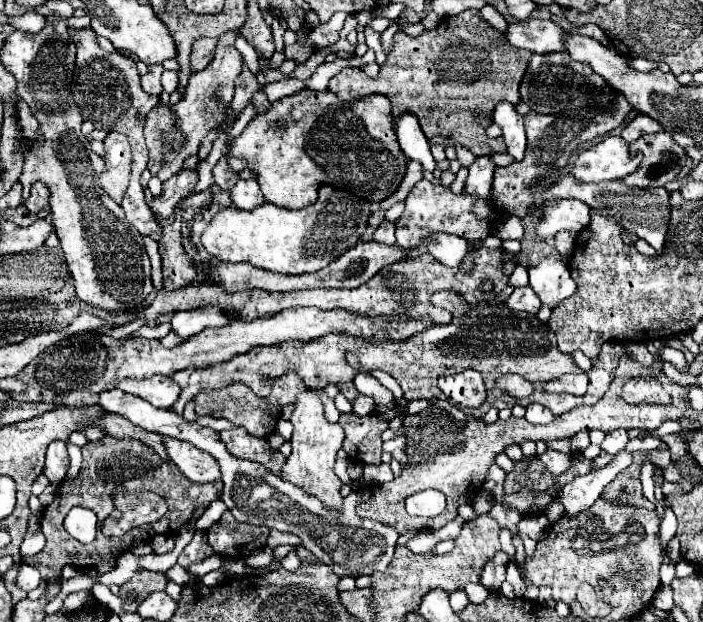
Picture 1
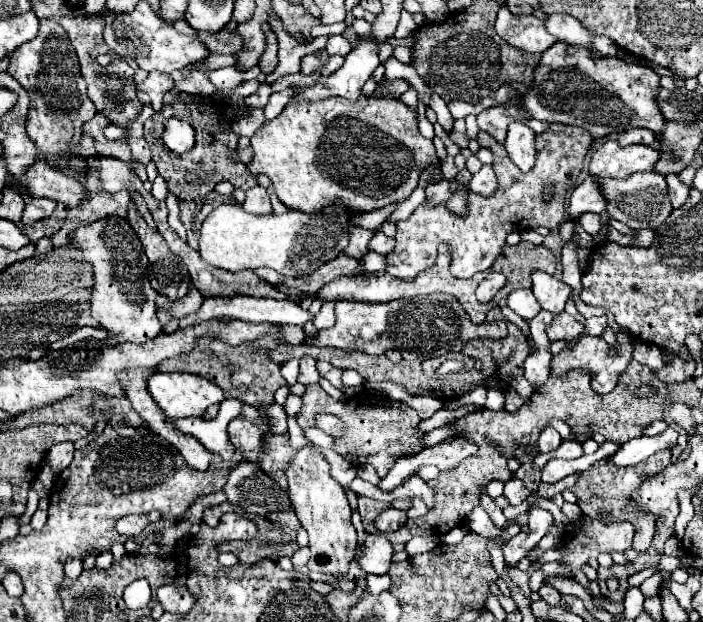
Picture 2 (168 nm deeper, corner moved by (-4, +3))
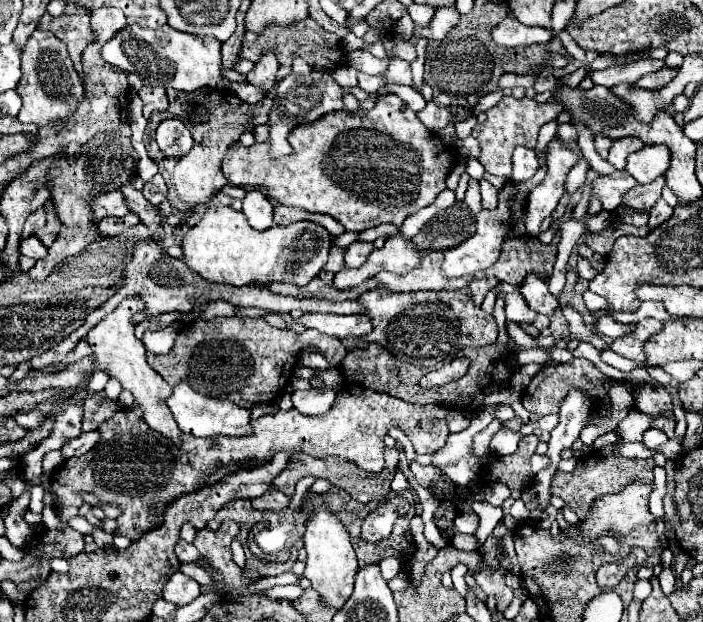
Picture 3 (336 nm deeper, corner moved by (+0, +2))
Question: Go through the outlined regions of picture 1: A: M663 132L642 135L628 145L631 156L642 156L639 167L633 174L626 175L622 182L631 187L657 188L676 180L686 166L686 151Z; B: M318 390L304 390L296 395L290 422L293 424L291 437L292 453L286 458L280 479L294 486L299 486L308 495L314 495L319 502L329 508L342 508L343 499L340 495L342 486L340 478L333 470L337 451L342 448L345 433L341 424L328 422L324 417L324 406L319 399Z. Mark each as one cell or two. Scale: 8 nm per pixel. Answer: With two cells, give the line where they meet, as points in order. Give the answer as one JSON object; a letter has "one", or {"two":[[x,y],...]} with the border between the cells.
{"A":"one","B":"one"}

